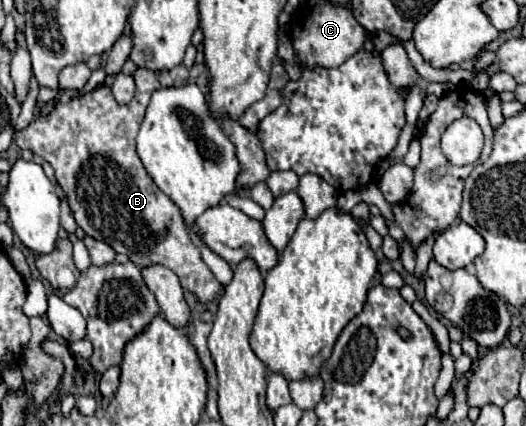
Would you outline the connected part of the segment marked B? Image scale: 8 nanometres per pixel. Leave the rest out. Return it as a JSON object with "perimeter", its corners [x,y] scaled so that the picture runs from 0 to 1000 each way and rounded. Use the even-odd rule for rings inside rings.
{"perimeter":[[[266,160],[259,169],[259,221],[247,244],[228,249],[205,202],[186,202],[183,211],[137,230],[129,244],[110,244],[95,272],[68,277],[57,296],[30,310],[30,338],[38,347],[57,347],[65,362],[80,366],[84,376],[99,380],[106,399],[106,423],[114,427],[122,455],[129,460],[129,479],[137,488],[144,526],[175,559],[198,563],[217,592],[240,596],[262,629],[285,620],[308,620],[323,629],[338,653],[346,676],[369,685],[376,704],[399,709],[422,676],[422,667],[407,653],[399,629],[384,615],[376,577],[365,568],[361,540],[346,516],[342,488],[293,432],[281,413],[278,394],[270,390],[259,362],[259,315],[274,282],[278,249],[293,211],[304,207],[297,174],[289,164]]]}

